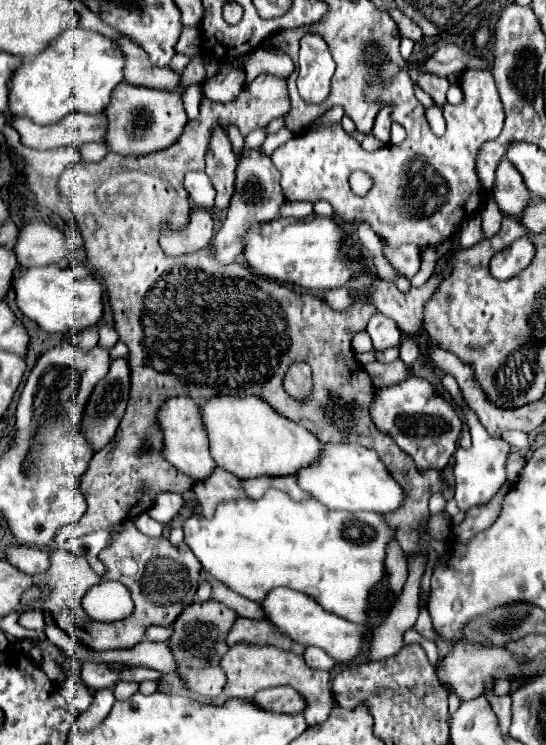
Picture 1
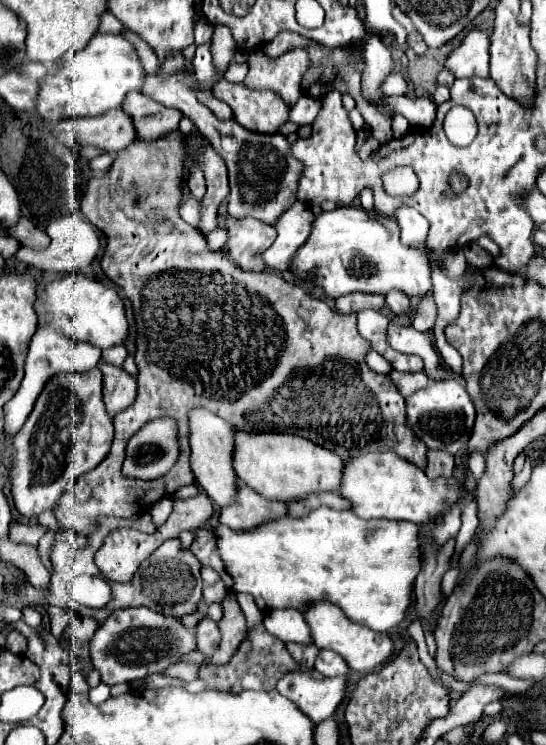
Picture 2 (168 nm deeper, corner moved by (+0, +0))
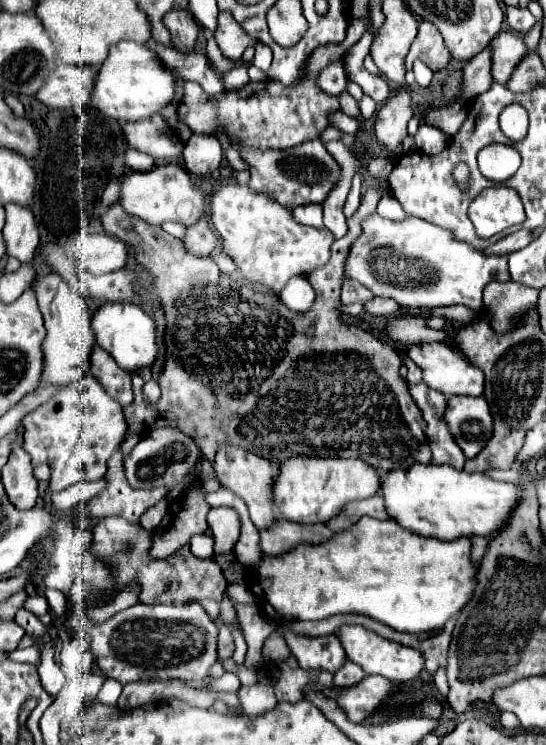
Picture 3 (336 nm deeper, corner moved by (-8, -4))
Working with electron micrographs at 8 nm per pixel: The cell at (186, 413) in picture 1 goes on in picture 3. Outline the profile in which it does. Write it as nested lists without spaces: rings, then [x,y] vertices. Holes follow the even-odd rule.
[[[220,445],[218,453],[216,453],[216,463],[214,463],[214,471],[216,477],[222,481],[222,485],[230,491],[234,491],[238,497],[242,497],[250,509],[250,519],[252,523],[262,531],[262,529],[270,529],[270,525],[276,521],[276,515],[272,511],[274,501],[272,501],[272,483],[278,475],[278,465],[274,465],[272,461],[258,457],[250,451],[244,449],[236,449],[234,445]]]

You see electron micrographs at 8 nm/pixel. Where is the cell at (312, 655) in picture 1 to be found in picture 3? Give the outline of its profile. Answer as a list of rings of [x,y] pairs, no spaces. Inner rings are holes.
[[[346,661],[346,665],[334,675],[334,685],[340,687],[340,689],[346,689],[350,685],[358,685],[364,677],[366,677],[366,673],[362,671],[360,665],[356,665],[352,661]]]

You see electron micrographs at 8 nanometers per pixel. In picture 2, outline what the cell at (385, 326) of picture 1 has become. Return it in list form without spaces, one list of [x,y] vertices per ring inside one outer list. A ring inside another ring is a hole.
[[[390,321],[386,335],[388,335],[388,343],[392,349],[396,349],[400,353],[420,355],[424,359],[424,371],[428,371],[428,375],[432,379],[444,379],[446,377],[446,373],[440,369],[438,351],[434,349],[434,345],[426,333],[420,333],[414,327]]]

